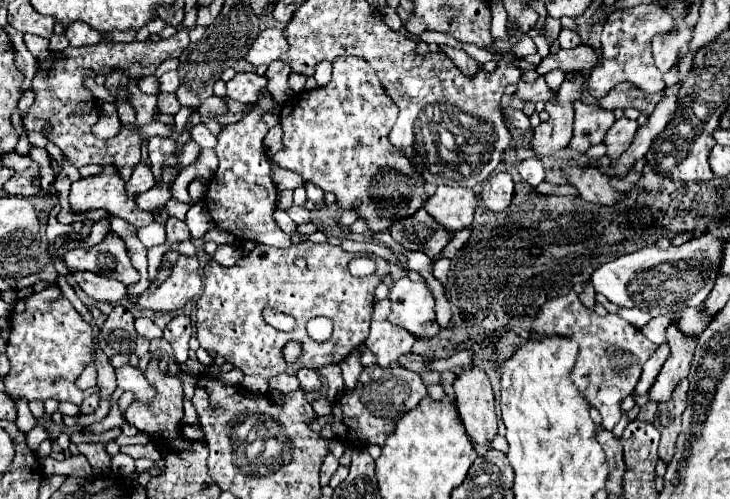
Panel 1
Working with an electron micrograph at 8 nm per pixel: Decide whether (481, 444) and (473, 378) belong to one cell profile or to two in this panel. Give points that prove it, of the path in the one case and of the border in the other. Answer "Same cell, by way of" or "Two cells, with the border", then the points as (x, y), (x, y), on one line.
Same cell, by way of (480, 402)

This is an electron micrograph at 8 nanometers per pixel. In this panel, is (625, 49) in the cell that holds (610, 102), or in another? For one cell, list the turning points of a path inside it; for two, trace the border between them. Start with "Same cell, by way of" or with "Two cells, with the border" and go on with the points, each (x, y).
Two cells, with the border (600, 100), (614, 87), (623, 82), (630, 82), (649, 94), (664, 91)

